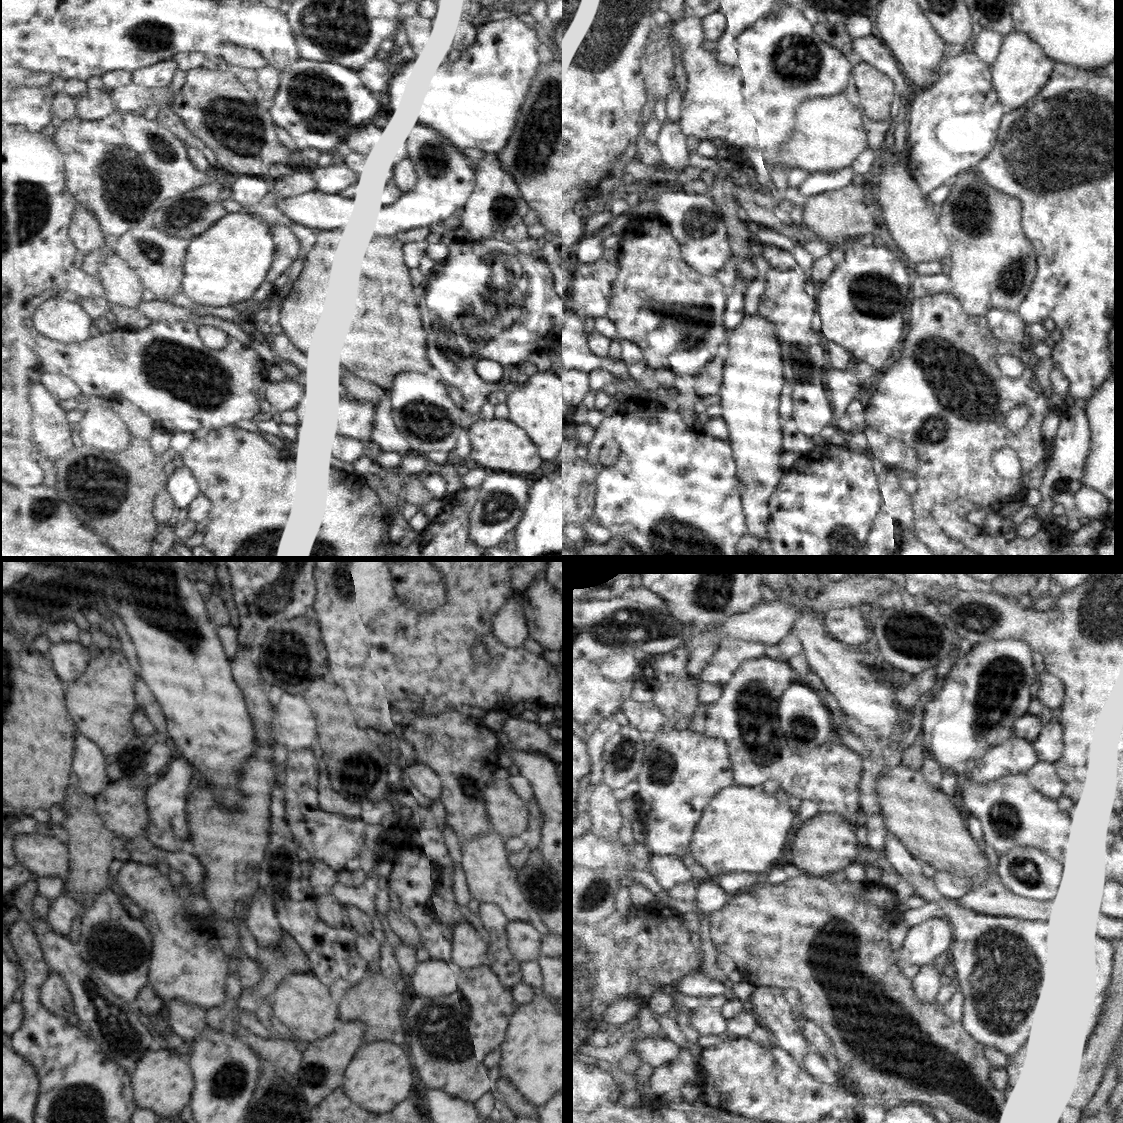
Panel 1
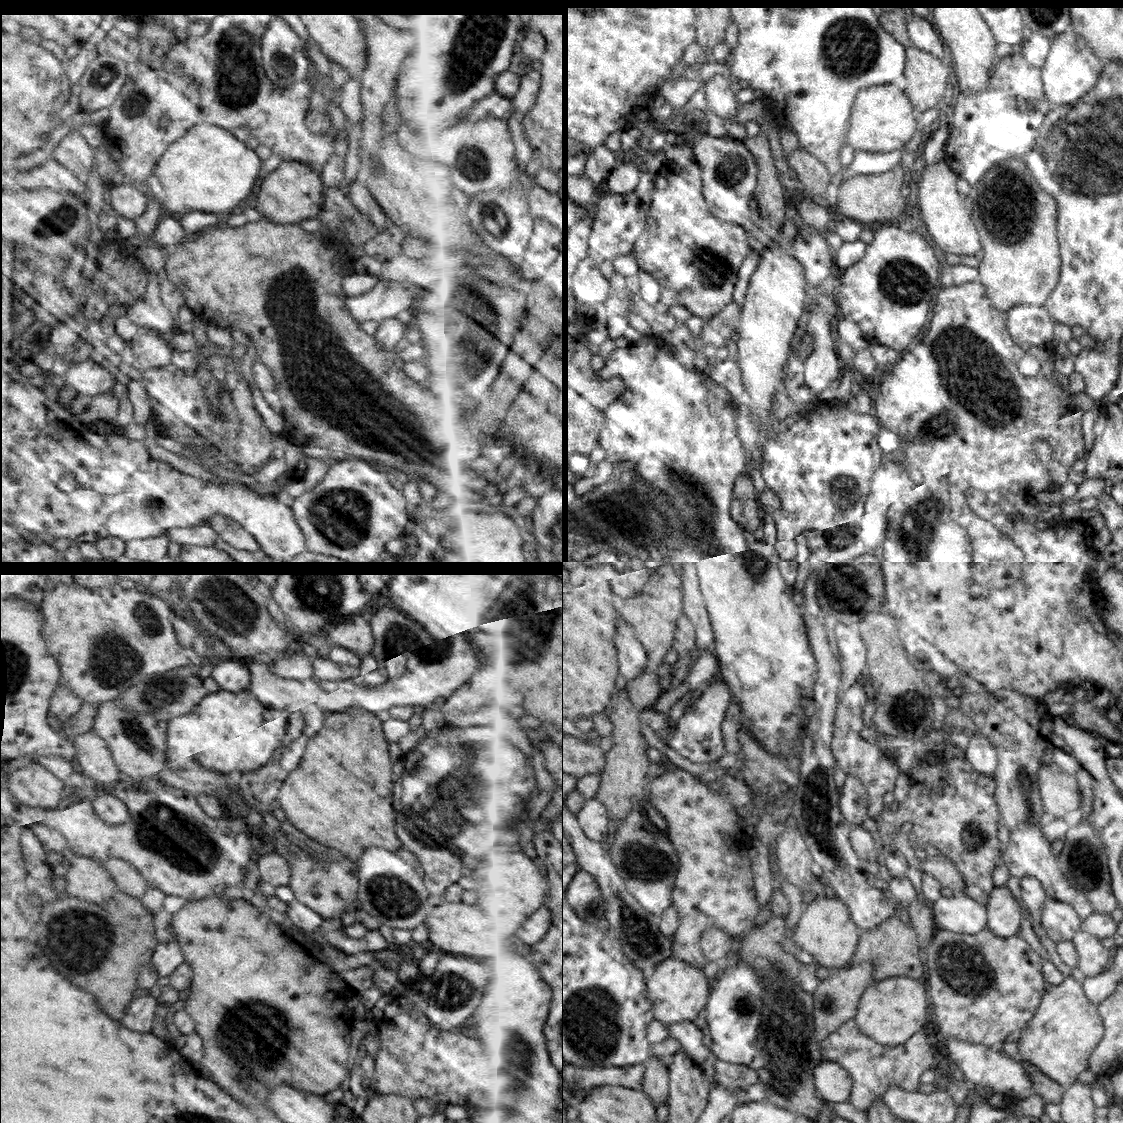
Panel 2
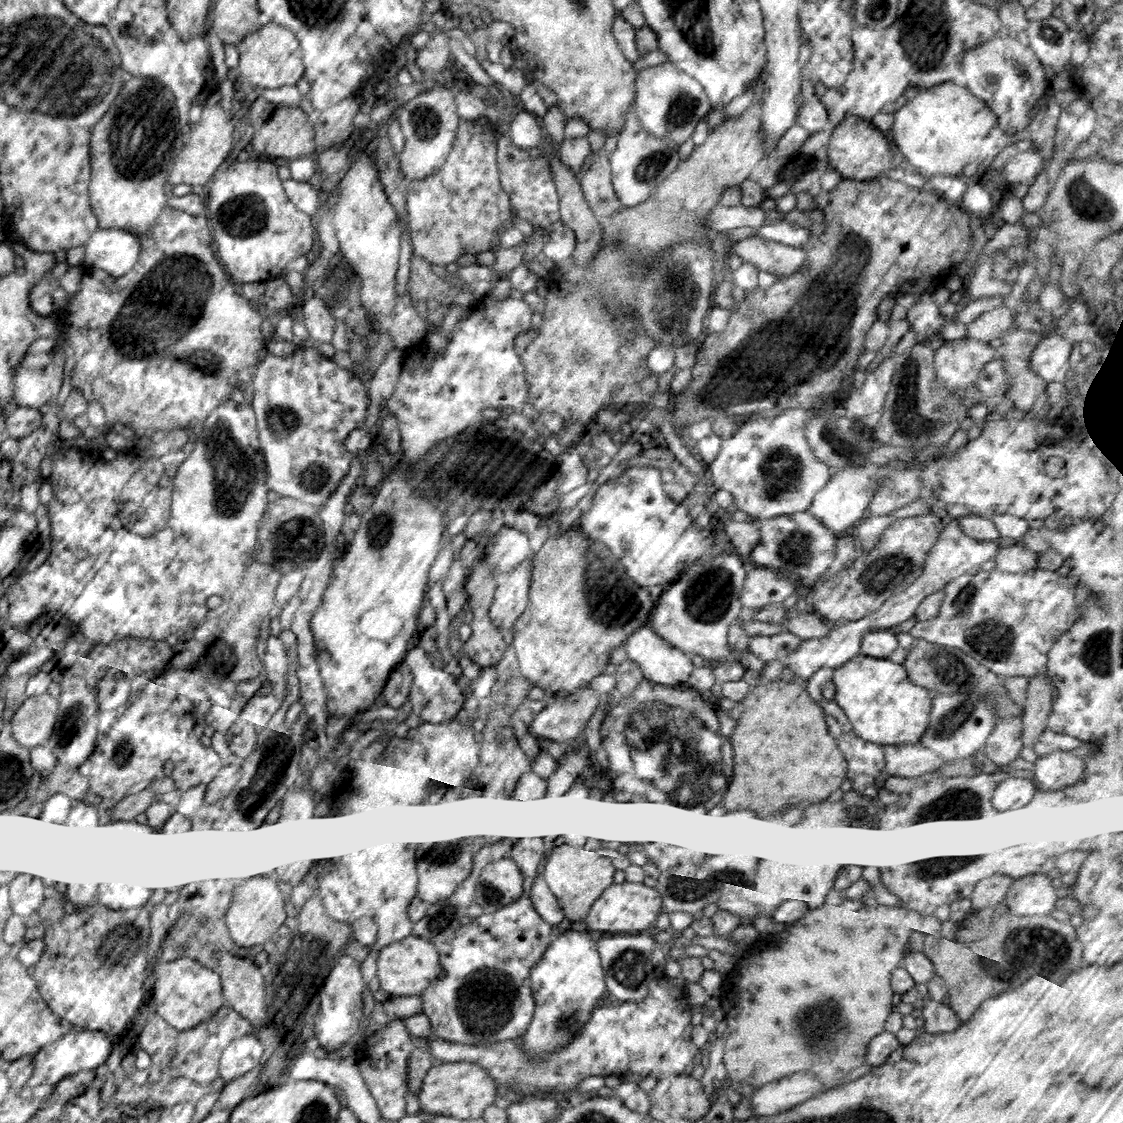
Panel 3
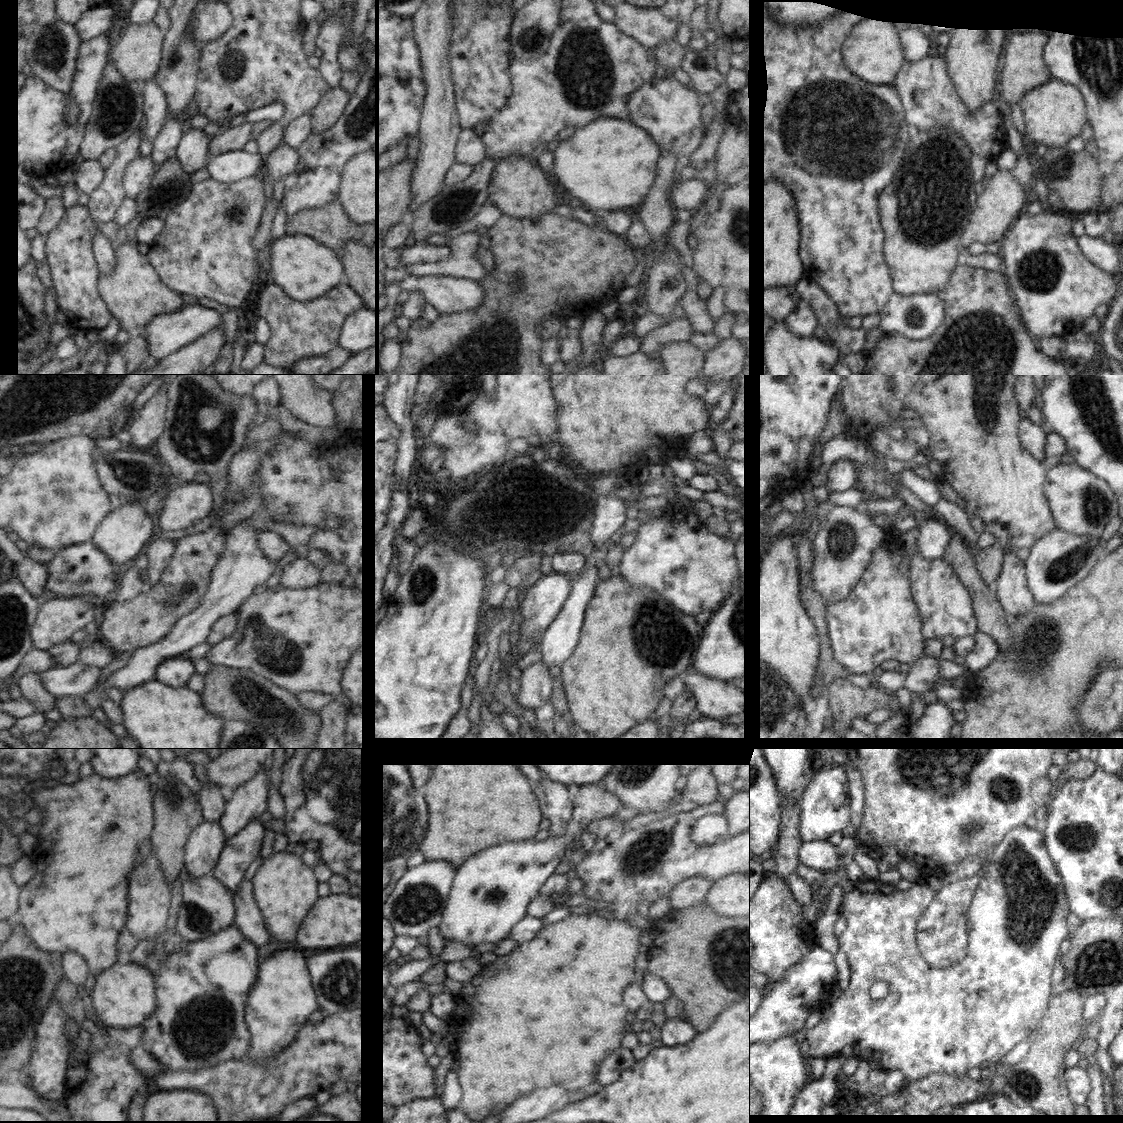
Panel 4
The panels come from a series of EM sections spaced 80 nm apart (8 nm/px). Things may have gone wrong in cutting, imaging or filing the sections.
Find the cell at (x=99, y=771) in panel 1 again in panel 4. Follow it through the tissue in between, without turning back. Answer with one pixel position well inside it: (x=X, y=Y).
(x=556, y=643)

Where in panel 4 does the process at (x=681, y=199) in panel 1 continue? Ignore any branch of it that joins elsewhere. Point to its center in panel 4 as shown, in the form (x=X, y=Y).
(x=841, y=550)

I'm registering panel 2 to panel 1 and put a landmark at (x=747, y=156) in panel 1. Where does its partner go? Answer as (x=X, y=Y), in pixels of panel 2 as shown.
(x=788, y=105)

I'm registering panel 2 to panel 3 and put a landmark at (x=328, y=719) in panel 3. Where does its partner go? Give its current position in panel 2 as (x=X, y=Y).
(x=797, y=769)

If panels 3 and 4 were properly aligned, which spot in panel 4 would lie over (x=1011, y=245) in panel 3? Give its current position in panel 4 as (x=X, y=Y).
(x=676, y=267)

